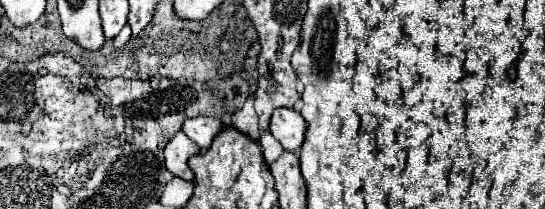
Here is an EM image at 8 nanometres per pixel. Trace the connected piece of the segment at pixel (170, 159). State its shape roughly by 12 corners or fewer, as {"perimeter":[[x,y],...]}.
{"perimeter":[[184,132],[164,148],[166,168],[184,180],[194,174],[188,158],[200,148]]}

